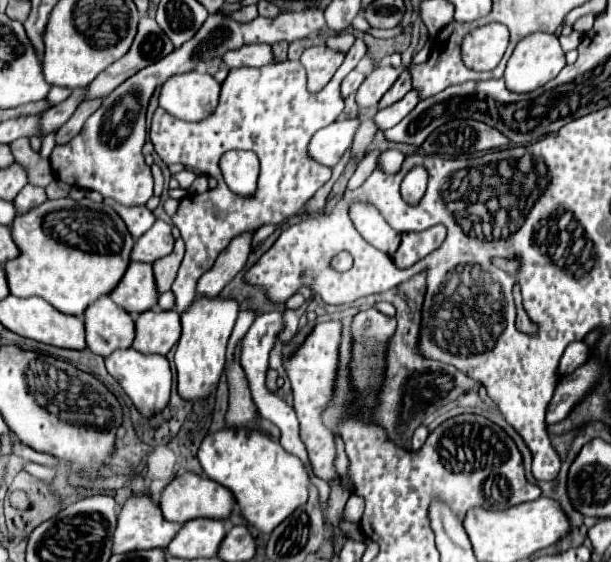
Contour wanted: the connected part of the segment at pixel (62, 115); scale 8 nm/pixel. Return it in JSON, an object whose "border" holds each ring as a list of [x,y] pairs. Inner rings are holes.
{"border":[[[74,89],[72,95],[66,101],[62,101],[60,105],[50,107],[48,111],[44,111],[42,121],[40,121],[44,135],[50,133],[50,131],[54,131],[54,129],[58,129],[58,127],[62,127],[72,117],[72,113],[76,111],[76,107],[82,101],[84,101],[84,89]]]}

